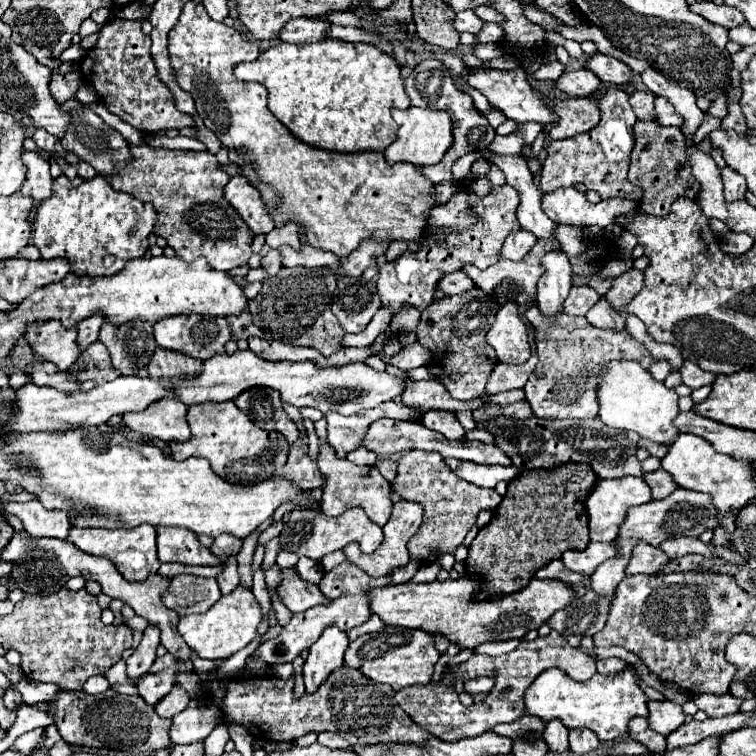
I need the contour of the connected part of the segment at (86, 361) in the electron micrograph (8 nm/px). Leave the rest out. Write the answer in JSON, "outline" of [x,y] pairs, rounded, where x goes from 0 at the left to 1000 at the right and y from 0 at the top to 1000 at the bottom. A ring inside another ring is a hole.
{"outline":[[[123,454],[115,459],[115,464],[110,470],[104,470],[107,478],[102,478],[91,493],[97,493],[104,501],[107,517],[118,517],[134,507],[149,504],[157,499],[157,493],[152,488],[147,488],[147,472],[142,467],[142,462],[136,459],[136,454]]]}

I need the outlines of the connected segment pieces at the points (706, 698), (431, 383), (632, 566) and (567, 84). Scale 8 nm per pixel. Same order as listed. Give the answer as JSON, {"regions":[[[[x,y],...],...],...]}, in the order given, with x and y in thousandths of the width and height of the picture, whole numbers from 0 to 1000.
{"regions":[[[[959,917],[959,919],[919,919],[919,930],[927,940],[935,943],[935,948],[956,948],[975,943],[983,927]]],[[[556,503],[542,505],[533,517],[533,533],[541,538],[554,538],[560,544],[567,541],[589,541],[604,546],[604,554],[610,557],[615,570],[626,570],[631,562],[626,557],[626,544],[631,538],[642,538],[639,528],[626,528],[626,530],[604,530],[599,528],[591,515],[577,503]]],[[[843,718],[843,724],[837,726],[835,742],[829,747],[829,761],[843,761],[843,758],[853,758],[853,761],[866,761],[874,758],[874,753],[885,745],[882,734],[877,734],[874,726],[861,724],[856,718]]],[[[766,91],[766,94],[747,94],[739,104],[729,107],[731,115],[737,115],[739,120],[747,120],[753,128],[779,128],[784,126],[795,107],[776,91]]]]}

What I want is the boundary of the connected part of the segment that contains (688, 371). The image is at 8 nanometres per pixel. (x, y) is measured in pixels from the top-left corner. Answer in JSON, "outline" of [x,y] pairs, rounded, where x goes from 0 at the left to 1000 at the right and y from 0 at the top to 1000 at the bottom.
{"outline":[[[906,478],[901,485],[901,501],[903,501],[903,509],[909,509],[911,515],[925,515],[930,509],[940,509],[946,504],[946,496],[927,491],[927,485],[914,478]]]}

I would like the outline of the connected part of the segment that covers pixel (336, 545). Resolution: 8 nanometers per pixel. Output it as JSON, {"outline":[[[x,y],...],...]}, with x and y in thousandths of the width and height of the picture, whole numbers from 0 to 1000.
{"outline":[[[390,673],[380,692],[374,694],[374,702],[369,708],[372,713],[372,724],[377,729],[385,729],[385,731],[393,731],[393,734],[403,734],[409,739],[417,739],[417,742],[425,742],[433,731],[440,731],[446,726],[454,726],[456,721],[462,718],[475,718],[478,729],[480,731],[493,731],[504,716],[507,716],[507,702],[501,694],[491,692],[491,687],[483,681],[480,673],[462,673],[456,676],[454,681],[448,684],[433,684],[422,676],[403,676],[403,673]]]}

